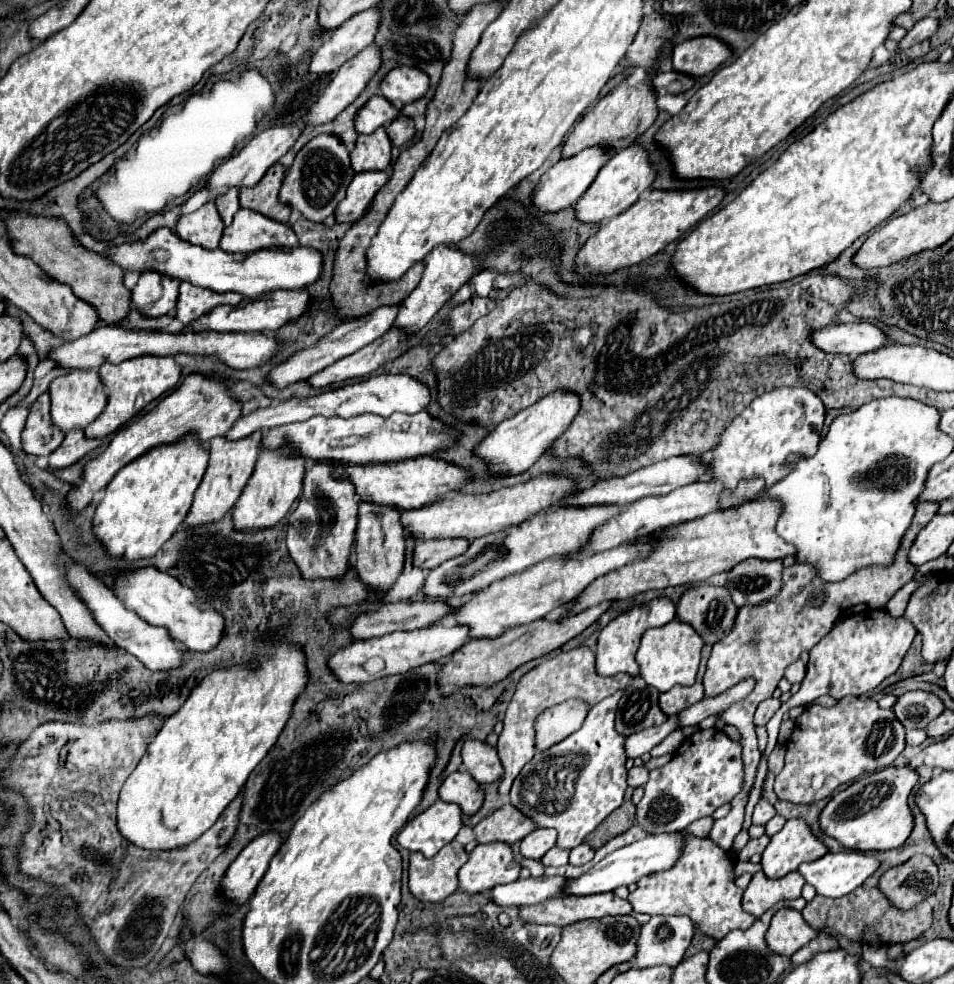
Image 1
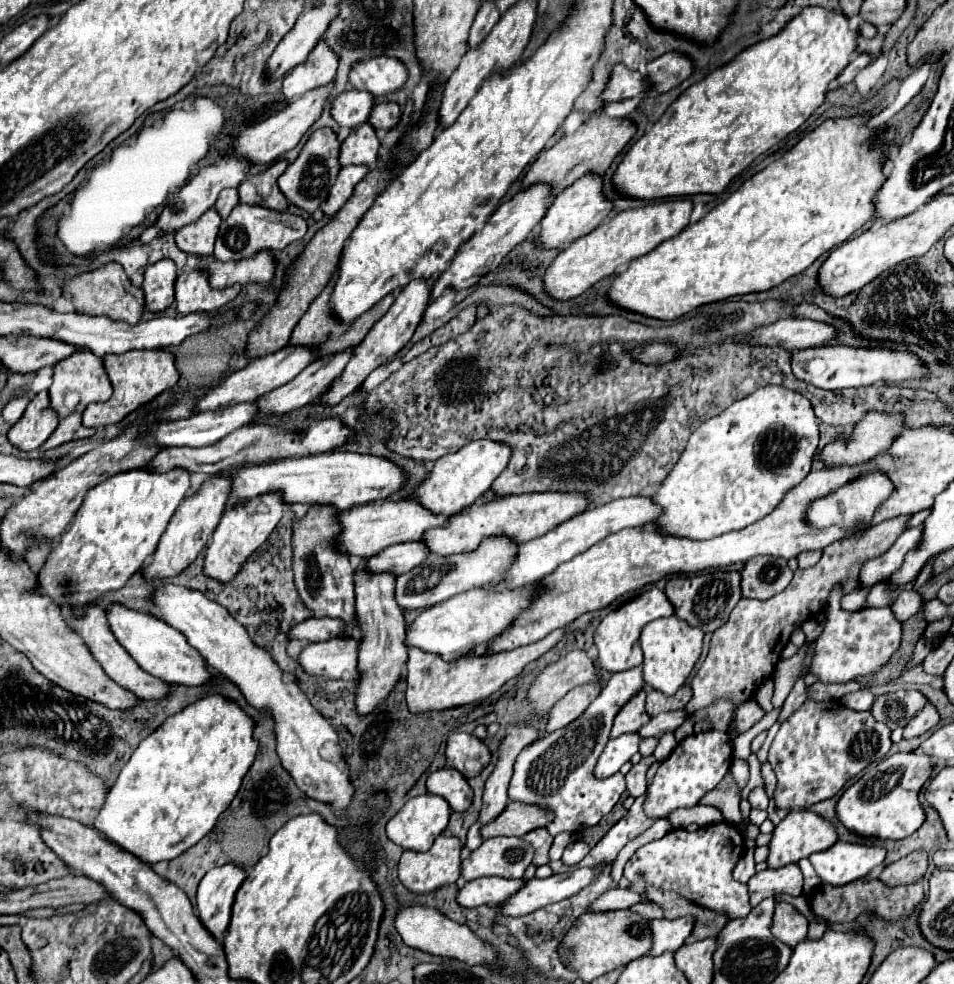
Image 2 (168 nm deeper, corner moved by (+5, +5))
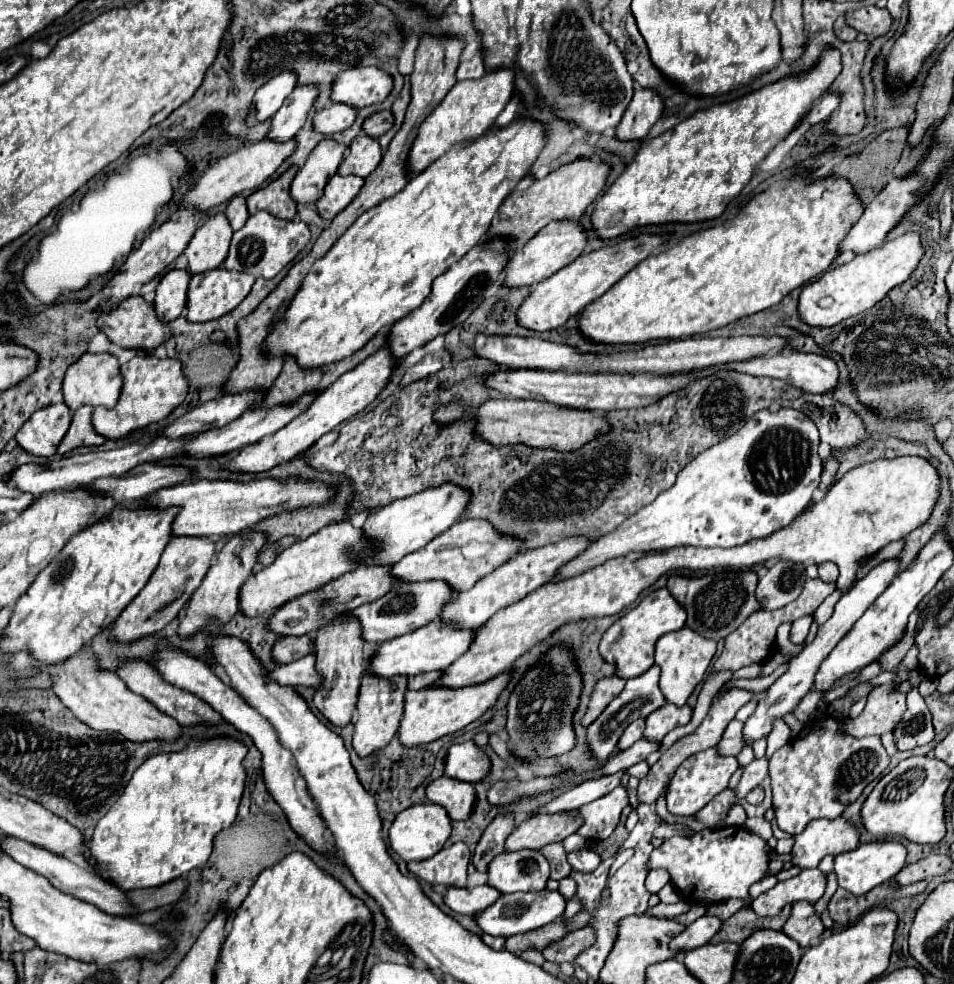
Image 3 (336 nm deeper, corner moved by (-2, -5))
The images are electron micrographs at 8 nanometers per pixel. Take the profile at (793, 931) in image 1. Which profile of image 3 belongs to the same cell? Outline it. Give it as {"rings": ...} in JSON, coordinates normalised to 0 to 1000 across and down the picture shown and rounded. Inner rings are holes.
{"rings":[[[833,917],[829,923],[829,931],[821,941],[821,947],[831,953],[840,963],[846,963],[852,953],[863,949],[861,933],[854,929],[852,919],[848,917]]]}

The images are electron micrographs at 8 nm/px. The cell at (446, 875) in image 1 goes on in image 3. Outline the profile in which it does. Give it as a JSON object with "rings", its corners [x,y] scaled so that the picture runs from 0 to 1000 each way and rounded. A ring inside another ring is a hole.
{"rings":[[[479,856],[471,862],[464,862],[450,874],[429,876],[427,882],[435,892],[445,894],[452,900],[464,898],[464,900],[487,902],[492,872],[494,872],[492,862],[485,856]]]}

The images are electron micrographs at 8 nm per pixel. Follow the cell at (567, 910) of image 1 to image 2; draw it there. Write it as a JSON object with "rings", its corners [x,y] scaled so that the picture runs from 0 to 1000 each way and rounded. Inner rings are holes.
{"rings":[[[646,902],[646,904],[639,904],[635,909],[631,909],[623,919],[621,919],[621,925],[623,927],[635,927],[635,925],[650,925],[650,923],[660,923],[665,919],[673,917],[673,913],[669,911],[669,907],[665,904],[652,904],[652,902]]]}

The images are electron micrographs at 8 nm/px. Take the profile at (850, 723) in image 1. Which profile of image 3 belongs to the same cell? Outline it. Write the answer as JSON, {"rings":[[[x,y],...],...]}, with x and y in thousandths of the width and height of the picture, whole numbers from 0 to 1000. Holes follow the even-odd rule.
{"rings":[[[858,728],[850,734],[850,742],[844,748],[829,750],[806,772],[812,833],[829,850],[838,848],[850,833],[877,831],[932,778],[932,766],[921,748],[896,750],[884,744],[882,736],[884,732],[879,730]]]}

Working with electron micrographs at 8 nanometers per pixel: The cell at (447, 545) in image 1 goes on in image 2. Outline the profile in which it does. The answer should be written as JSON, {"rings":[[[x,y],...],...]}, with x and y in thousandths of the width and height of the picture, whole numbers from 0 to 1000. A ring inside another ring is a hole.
{"rings":[[[423,551],[423,553],[413,553],[409,557],[403,557],[400,561],[392,563],[388,569],[384,569],[382,577],[388,583],[409,581],[409,583],[417,585],[421,581],[436,577],[449,565],[451,565],[451,561],[447,559],[444,551]]]}

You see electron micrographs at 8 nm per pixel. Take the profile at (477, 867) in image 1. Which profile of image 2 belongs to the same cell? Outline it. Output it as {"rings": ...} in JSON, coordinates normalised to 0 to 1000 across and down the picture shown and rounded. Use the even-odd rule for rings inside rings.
{"rings":[[[514,852],[484,876],[484,892],[499,894],[505,890],[547,892],[560,872],[560,862],[547,852]]]}

